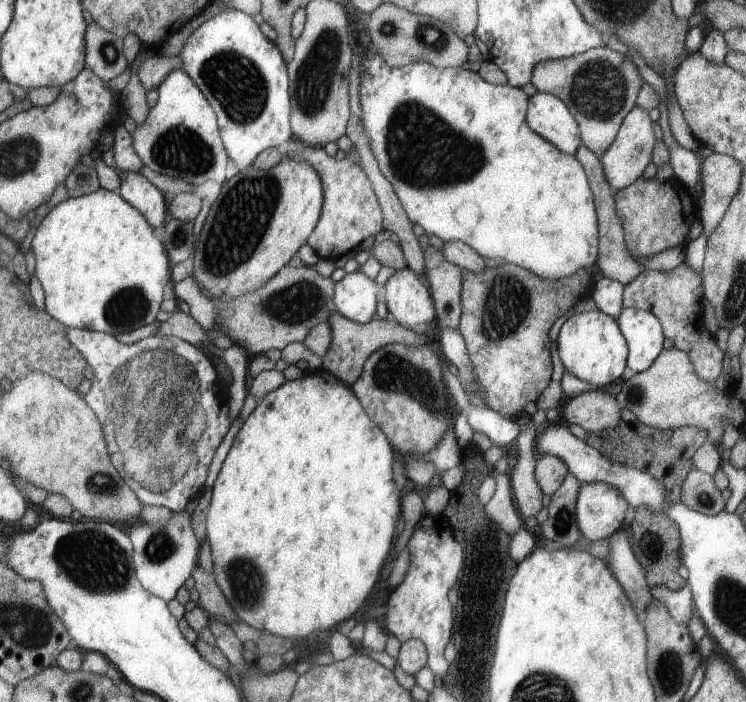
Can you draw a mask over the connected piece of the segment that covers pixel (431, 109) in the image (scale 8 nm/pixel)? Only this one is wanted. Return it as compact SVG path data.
M377 52L362 62L362 82L360 82L360 100L364 112L364 128L370 140L370 150L375 155L382 175L392 184L394 192L400 200L408 220L418 224L428 236L434 235L444 242L460 241L476 250L480 256L489 259L505 260L529 272L534 272L548 280L559 280L570 277L578 270L596 264L598 257L598 220L596 220L597 204L586 178L585 168L575 156L564 154L553 146L548 139L542 138L528 124L528 96L522 88L489 84L478 72L464 68L434 67L426 62L414 62L402 67L392 67Z

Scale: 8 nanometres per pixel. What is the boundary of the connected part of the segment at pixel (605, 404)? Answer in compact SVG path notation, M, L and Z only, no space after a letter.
M589 390L564 399L560 410L565 425L578 425L588 433L616 428L622 422L616 396L604 390Z

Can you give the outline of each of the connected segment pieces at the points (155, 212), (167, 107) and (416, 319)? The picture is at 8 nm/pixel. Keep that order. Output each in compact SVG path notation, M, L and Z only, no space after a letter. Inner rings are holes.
M117 170L122 180L120 195L137 208L154 229L162 229L166 222L166 202L162 193L144 175Z
M173 69L157 88L158 99L156 104L148 110L148 116L144 124L138 124L132 136L132 148L140 156L143 164L153 172L165 175L192 186L213 182L222 185L226 180L226 150L224 150L224 140L221 138L220 128L216 124L216 112L210 106L209 100L202 94L200 88L194 83L186 72Z
M405 267L394 272L384 285L391 319L404 327L430 324L437 318L432 292L426 281Z

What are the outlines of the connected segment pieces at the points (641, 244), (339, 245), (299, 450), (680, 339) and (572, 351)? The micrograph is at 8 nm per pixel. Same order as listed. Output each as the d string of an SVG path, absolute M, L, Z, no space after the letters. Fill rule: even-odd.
M656 176L638 178L633 185L614 194L616 214L622 222L624 242L634 258L650 258L668 249L686 246L690 228L697 222L697 202L675 178L660 182Z
M293 138L289 145L286 157L304 160L310 166L316 167L324 182L324 209L316 229L306 242L320 259L338 260L355 251L365 238L378 235L383 230L380 200L377 199L369 176L360 165L348 155L338 160L334 156L328 156L322 147L306 146L296 138Z
M324 369L310 371L298 380L288 380L266 394L242 424L234 444L222 464L222 470L212 487L212 498L206 516L206 539L212 550L217 584L240 621L252 628L290 639L306 638L317 630L334 631L340 622L350 618L368 600L378 582L380 570L390 554L394 528L400 518L400 490L394 484L394 450L381 428L374 424L364 404L350 386Z
M684 262L670 271L644 271L636 280L625 286L622 306L623 309L632 307L656 315L664 324L666 338L672 340L675 348L689 355L698 378L702 382L715 384L727 364L724 363L724 352L718 348L715 336L710 334L702 318L702 282L703 276L698 276Z
M599 309L592 312L576 312L574 316L570 316L562 325L557 338L557 348L565 371L596 388L614 385L614 380L626 368L626 358L629 358L627 339L620 330L616 320Z

